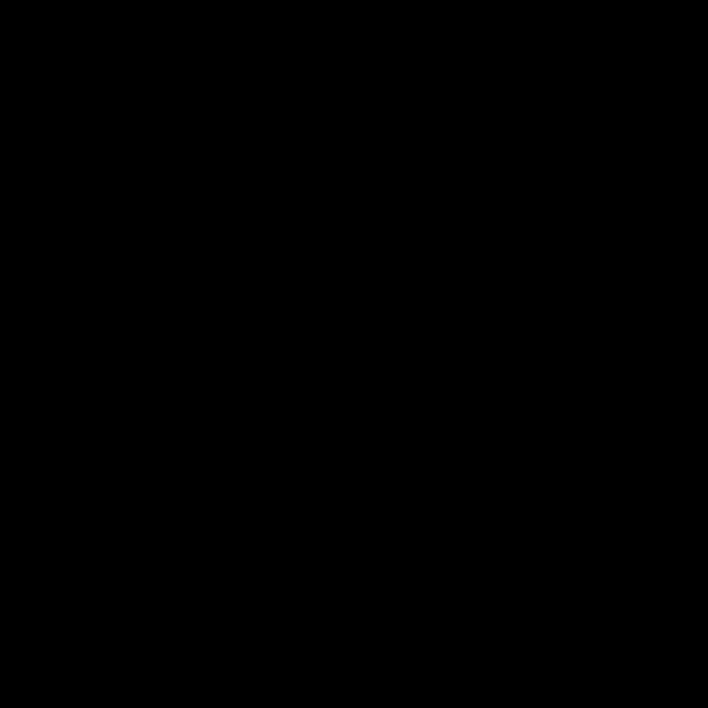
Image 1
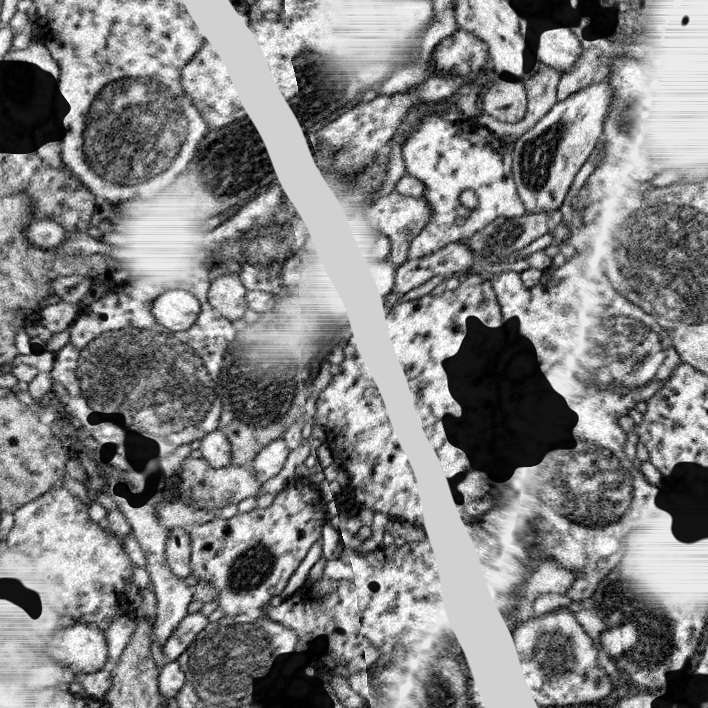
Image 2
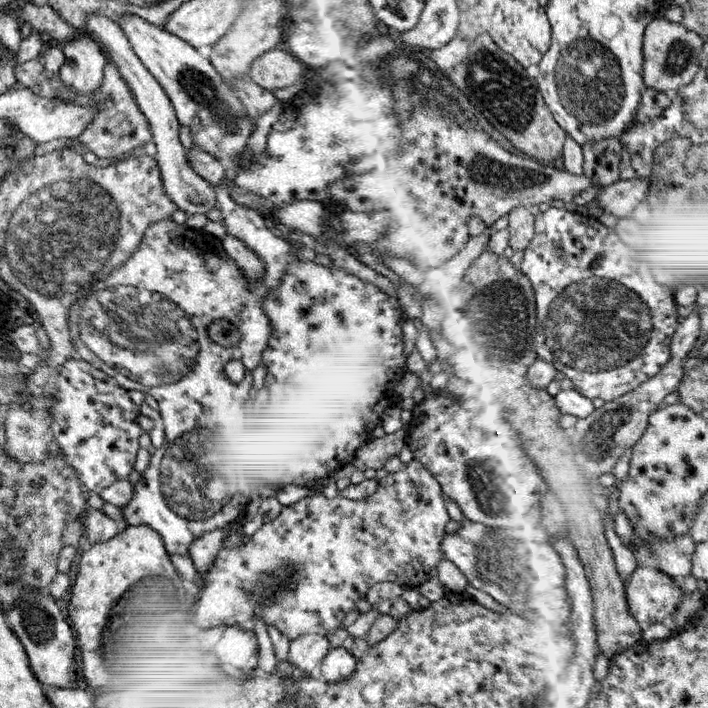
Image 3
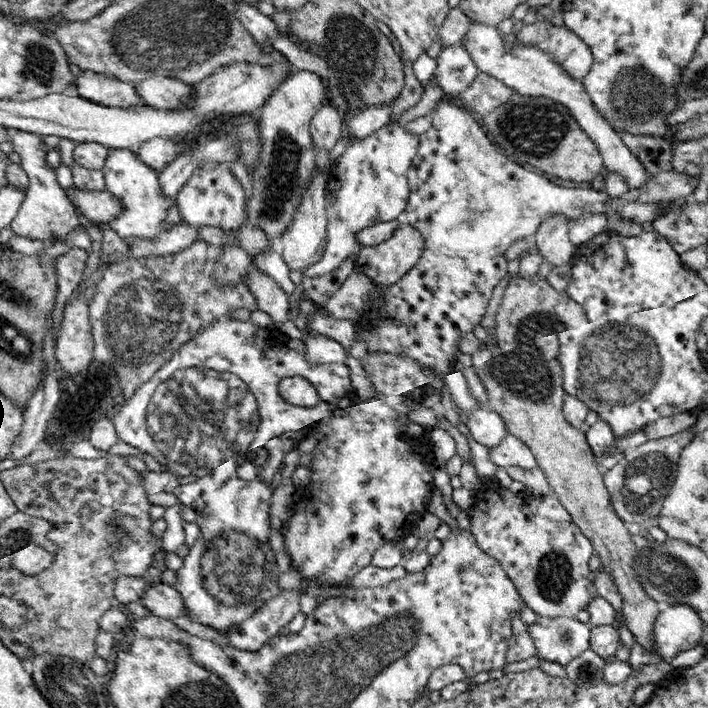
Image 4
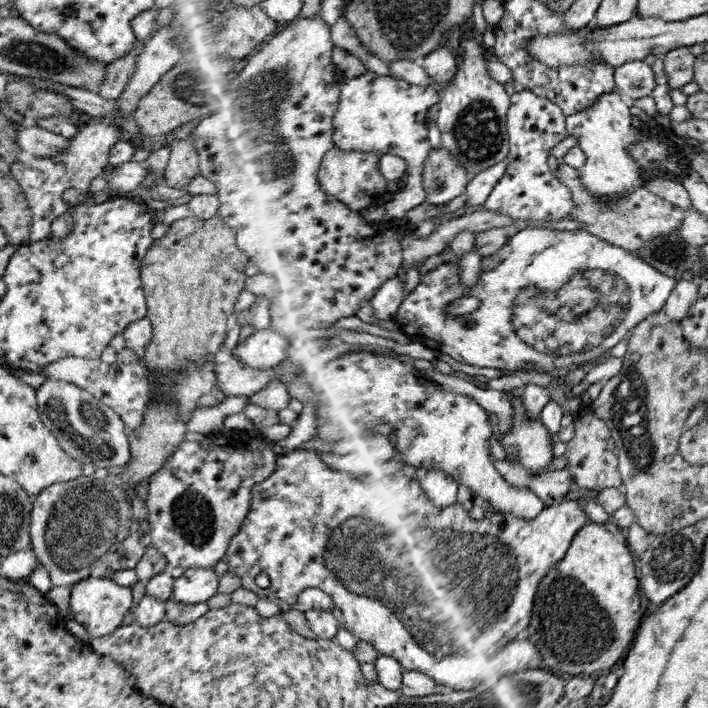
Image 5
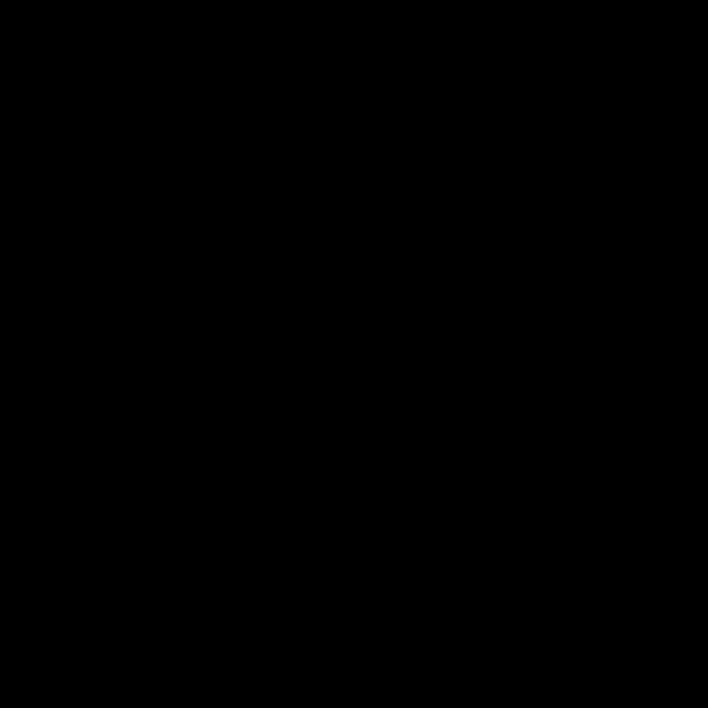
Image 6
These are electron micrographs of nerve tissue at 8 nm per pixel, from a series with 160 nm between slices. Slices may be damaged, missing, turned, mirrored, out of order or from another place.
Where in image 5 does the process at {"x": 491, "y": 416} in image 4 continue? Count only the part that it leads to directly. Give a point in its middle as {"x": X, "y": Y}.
{"x": 266, "y": 350}

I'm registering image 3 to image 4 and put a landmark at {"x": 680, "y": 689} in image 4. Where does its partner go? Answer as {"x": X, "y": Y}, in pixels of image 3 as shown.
{"x": 637, "y": 661}

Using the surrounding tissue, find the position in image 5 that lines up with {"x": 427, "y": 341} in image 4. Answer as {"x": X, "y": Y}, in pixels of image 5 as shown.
{"x": 305, "y": 264}

